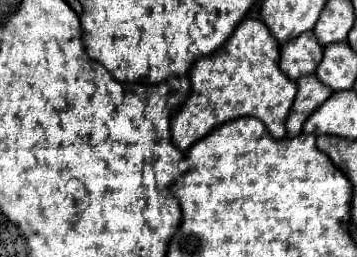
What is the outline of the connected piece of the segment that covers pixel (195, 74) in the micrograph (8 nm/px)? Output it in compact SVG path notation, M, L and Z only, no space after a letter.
M245 19L223 47L219 47L215 53L195 61L195 65L189 71L191 95L187 97L187 101L181 105L181 109L171 119L173 143L181 151L187 151L193 143L197 143L199 139L209 135L219 125L239 119L239 117L257 117L265 123L265 127L273 139L283 139L287 135L285 119L293 105L295 93L297 93L297 83L293 79L289 79L287 75L283 75L283 71L279 69L279 49L281 49L279 41L267 31L267 25L263 21Z

